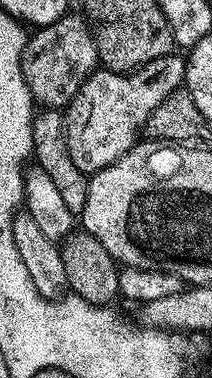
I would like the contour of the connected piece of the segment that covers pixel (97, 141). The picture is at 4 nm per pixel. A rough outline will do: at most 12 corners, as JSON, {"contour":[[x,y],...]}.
{"contour":[[187,59],[97,69],[63,111],[76,167],[102,171],[184,84]]}

